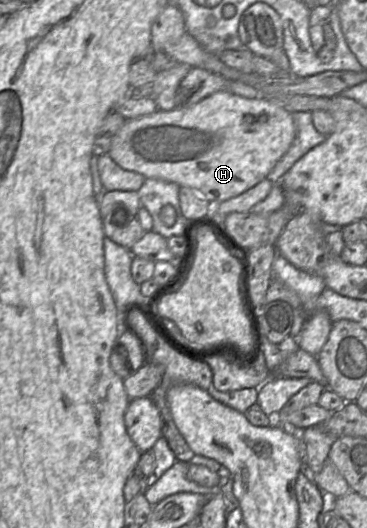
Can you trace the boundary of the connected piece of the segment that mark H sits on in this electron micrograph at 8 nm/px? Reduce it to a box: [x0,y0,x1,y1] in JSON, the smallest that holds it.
[110,91,296,204]

